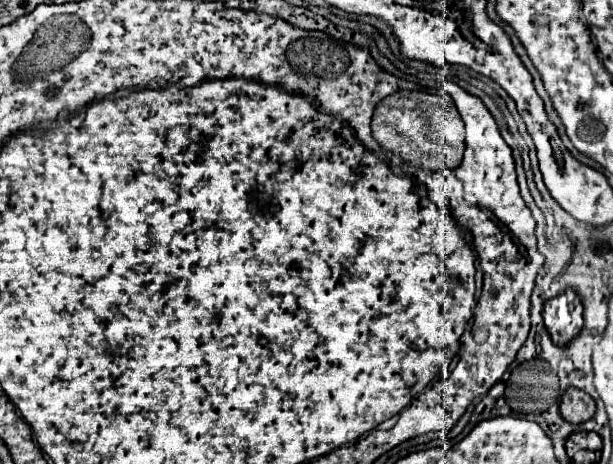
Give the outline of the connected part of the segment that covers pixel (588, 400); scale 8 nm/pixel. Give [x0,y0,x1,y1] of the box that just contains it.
[559,387,595,423]

